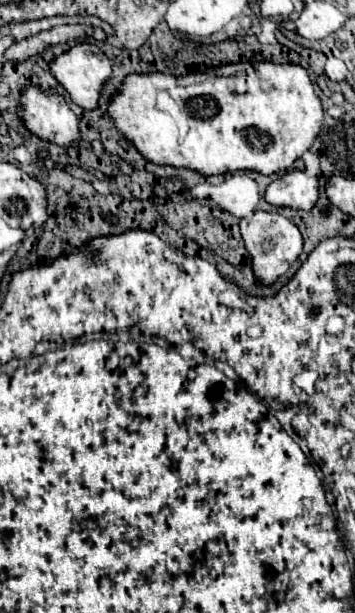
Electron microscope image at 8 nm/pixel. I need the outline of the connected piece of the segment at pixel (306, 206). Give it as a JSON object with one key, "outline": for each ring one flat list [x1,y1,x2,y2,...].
{"outline":[[291,170,283,178,273,180,265,190,265,202,293,210,311,210,317,202,317,196,317,178,311,178,299,170]]}

